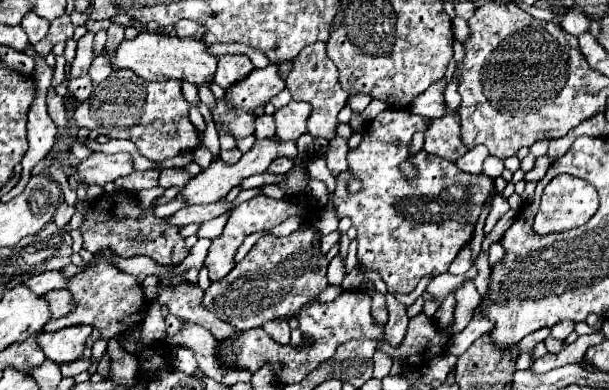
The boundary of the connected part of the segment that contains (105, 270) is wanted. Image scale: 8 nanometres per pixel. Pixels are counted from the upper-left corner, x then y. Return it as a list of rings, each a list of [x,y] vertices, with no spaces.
[[[102,250],[100,254],[94,254],[94,258],[96,258],[94,264],[74,274],[72,278],[68,278],[68,290],[72,292],[76,308],[72,310],[72,314],[64,318],[56,318],[56,320],[52,318],[48,326],[44,326],[46,332],[54,332],[74,324],[90,324],[90,326],[96,326],[102,332],[102,338],[108,340],[110,336],[124,334],[124,330],[128,330],[132,324],[138,324],[144,320],[148,302],[142,294],[138,278],[114,266],[116,254],[112,254],[112,250]]]

